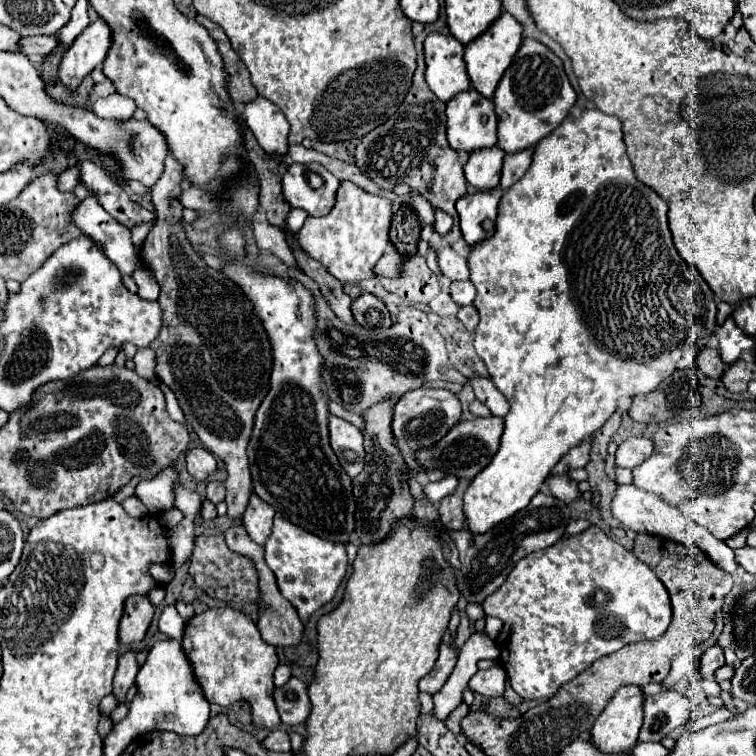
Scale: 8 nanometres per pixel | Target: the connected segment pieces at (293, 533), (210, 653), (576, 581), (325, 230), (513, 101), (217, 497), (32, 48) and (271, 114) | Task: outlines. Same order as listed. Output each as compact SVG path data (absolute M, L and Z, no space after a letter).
M275 517L273 531L265 543L265 561L277 577L281 595L297 609L299 617L307 621L311 613L329 603L347 573L347 553L343 543L331 543L321 539L283 517Z
M231 607L207 609L185 625L181 643L209 703L229 707L235 701L247 701L255 727L279 727L281 719L273 701L273 671L279 665L279 657L277 649L261 639L253 619Z
M589 527L577 537L557 541L557 545L523 557L505 579L505 585L501 585L493 597L485 599L483 609L487 615L503 621L495 645L501 651L501 667L507 671L511 687L523 699L553 697L563 683L569 683L591 667L593 661L629 643L653 641L661 637L671 623L671 601L665 585L631 551L597 527Z
M341 181L333 209L323 217L307 217L295 233L293 245L319 261L341 283L357 283L373 277L371 269L391 245L389 241L391 201L367 193L351 181Z
M529 37L523 39L513 63L507 67L493 95L499 117L497 147L501 147L505 153L517 153L533 147L567 117L575 101L577 93L563 71L561 59L543 43Z
M211 481L209 485L207 485L207 495L205 495L211 503L219 503L219 501L223 501L225 499L225 487L223 487L223 483L221 481Z
M49 35L49 37L23 37L19 41L19 51L27 57L33 57L33 55L47 55L53 47L57 45L57 37L55 35Z
M257 95L253 101L245 103L243 111L245 123L257 137L259 145L267 153L285 153L287 151L287 133L289 133L289 121L281 113L277 105L273 105L269 99Z

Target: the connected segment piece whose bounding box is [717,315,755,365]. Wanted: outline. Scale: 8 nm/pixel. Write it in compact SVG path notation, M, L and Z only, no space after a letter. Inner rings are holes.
M729 315L727 321L717 329L717 339L719 339L719 353L721 359L731 365L735 361L741 359L743 351L755 347L755 341L751 337L747 337L733 321L733 317Z

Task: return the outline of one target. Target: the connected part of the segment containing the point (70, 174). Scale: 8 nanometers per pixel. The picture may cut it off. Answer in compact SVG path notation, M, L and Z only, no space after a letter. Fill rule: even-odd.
M65 169L59 177L57 177L57 189L59 191L71 191L77 185L77 169Z

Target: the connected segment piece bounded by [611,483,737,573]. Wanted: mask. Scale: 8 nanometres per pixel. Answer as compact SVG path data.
M633 483L631 485L617 485L613 501L611 501L611 511L613 511L613 517L617 521L621 521L621 525L625 525L627 529L631 529L631 531L635 531L639 535L659 535L659 537L673 539L677 543L699 547L701 551L705 551L711 557L711 561L719 569L725 569L729 573L737 571L737 561L735 561L733 549L725 541L715 539L705 527L701 527L695 521L687 519L677 507L665 503L663 499L659 499L657 495L653 495L649 491L643 491L639 487L635 487Z

